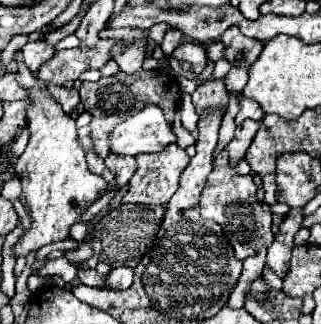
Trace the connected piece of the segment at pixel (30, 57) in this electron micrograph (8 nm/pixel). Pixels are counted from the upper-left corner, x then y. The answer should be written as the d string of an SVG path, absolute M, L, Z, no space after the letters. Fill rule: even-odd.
M38 40L38 42L28 42L24 48L22 48L22 56L24 56L24 62L26 66L36 72L46 60L50 60L54 56L54 46L50 46L48 42L44 40Z

